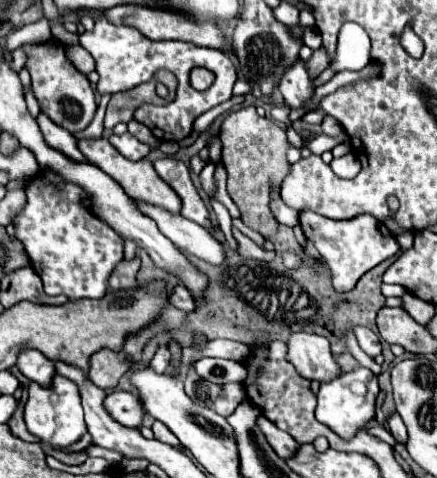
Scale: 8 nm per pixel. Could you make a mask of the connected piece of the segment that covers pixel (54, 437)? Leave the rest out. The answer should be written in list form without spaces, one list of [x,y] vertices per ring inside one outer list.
[[[54,375],[48,387],[42,387],[32,381],[28,385],[28,405],[24,409],[24,421],[28,425],[28,431],[36,435],[42,443],[48,443],[54,447],[68,447],[76,443],[86,433],[86,423],[82,415],[76,383],[70,383],[62,375]]]

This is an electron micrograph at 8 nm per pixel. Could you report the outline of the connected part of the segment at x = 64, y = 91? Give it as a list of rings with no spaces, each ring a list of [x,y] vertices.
[[[42,43],[36,45],[26,59],[26,69],[30,73],[31,87],[34,97],[38,99],[42,113],[46,113],[56,125],[64,127],[66,131],[82,131],[90,125],[96,103],[94,103],[94,91],[90,87],[90,81],[86,75],[82,75],[66,57],[66,49],[60,43]]]

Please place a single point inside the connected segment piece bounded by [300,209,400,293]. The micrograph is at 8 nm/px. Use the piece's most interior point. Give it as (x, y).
(350, 248)

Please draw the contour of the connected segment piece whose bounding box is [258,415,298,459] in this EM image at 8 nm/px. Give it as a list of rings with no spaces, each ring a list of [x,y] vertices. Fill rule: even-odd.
[[[262,415],[258,417],[258,427],[262,427],[266,439],[270,441],[272,449],[282,457],[282,459],[290,459],[298,453],[298,443],[286,433],[286,431],[280,431],[278,427],[274,427],[274,423],[270,423],[268,419],[264,419]]]

